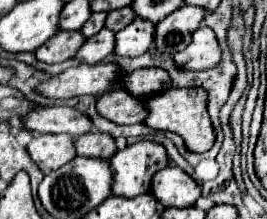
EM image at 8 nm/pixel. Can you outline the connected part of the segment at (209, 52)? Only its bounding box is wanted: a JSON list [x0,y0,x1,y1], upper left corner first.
[174,24,220,72]

